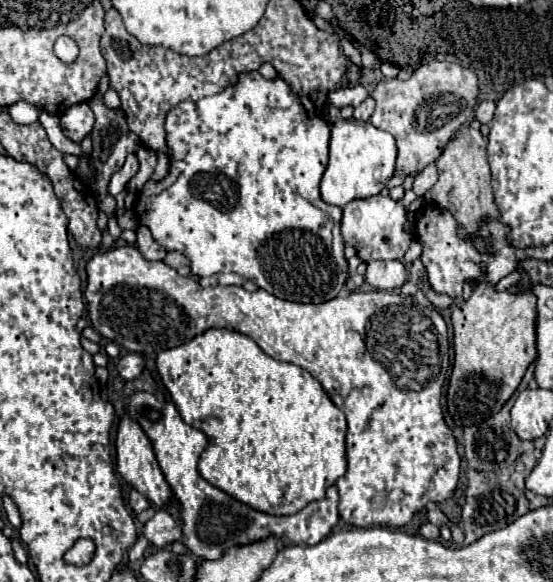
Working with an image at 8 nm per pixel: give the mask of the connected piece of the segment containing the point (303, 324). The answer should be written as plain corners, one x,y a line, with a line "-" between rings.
123,244
123,246
113,246
105,252
95,254
87,262
87,288
85,288
85,298
89,306
89,318
91,326
105,338
117,342
119,346
127,348
129,352
137,354
157,354
157,350
167,350
175,348
183,342
189,342
193,336
205,332
207,328
229,328
237,330
257,342
257,346
271,358
279,362
291,362
303,370
307,370
313,378
321,382
329,398
335,402
337,408
341,408
347,416
347,472
337,480
337,490
339,490
339,516
349,524
357,528
369,528
369,526
389,526
389,528
401,528
413,520
415,514
425,512
425,506
429,502
443,502
455,494
457,482
459,482
459,472
461,472
461,458
457,452
457,440
451,432
451,428
445,424
443,410
441,410
441,388
445,384
447,376
447,366
449,366
449,356
447,356
447,326
443,316
433,308
433,306
417,306
411,296
405,294
395,294
395,292
383,292
383,290
373,290
373,292
351,292
349,296
337,296
329,302
323,304
297,304
289,300
275,298
273,294
265,290
257,292
247,292
241,286
209,286
203,288
197,278
193,276
181,276
177,270
167,266
165,262
149,262
141,256
137,246

